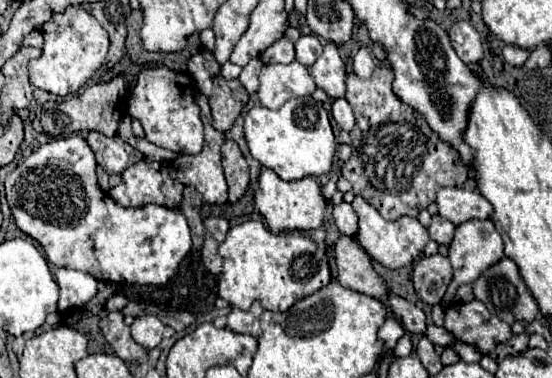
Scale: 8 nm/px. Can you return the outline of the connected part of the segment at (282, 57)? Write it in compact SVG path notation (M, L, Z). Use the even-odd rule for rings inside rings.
M287 37L275 41L261 55L263 63L291 63L293 59L295 59L295 47L293 47L293 43Z

